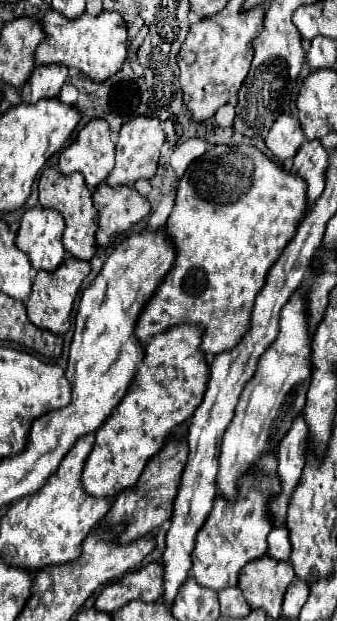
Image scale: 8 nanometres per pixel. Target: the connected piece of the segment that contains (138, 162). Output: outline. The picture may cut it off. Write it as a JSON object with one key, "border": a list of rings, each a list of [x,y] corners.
{"border":[[[137,116],[133,120],[125,122],[119,132],[117,146],[115,146],[115,168],[107,176],[107,184],[109,186],[121,186],[121,184],[133,186],[139,178],[153,178],[163,142],[165,142],[165,132],[157,118]]]}

